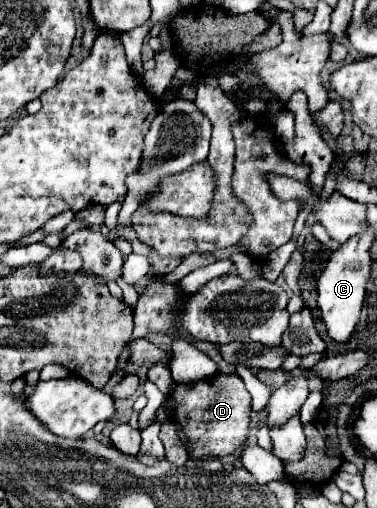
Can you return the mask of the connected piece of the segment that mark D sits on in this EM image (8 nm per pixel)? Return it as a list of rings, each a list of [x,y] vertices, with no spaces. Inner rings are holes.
[[[218,373],[210,379],[200,379],[200,383],[174,385],[170,399],[174,399],[174,405],[168,417],[178,423],[178,435],[190,459],[226,457],[248,441],[252,397],[238,375]]]

